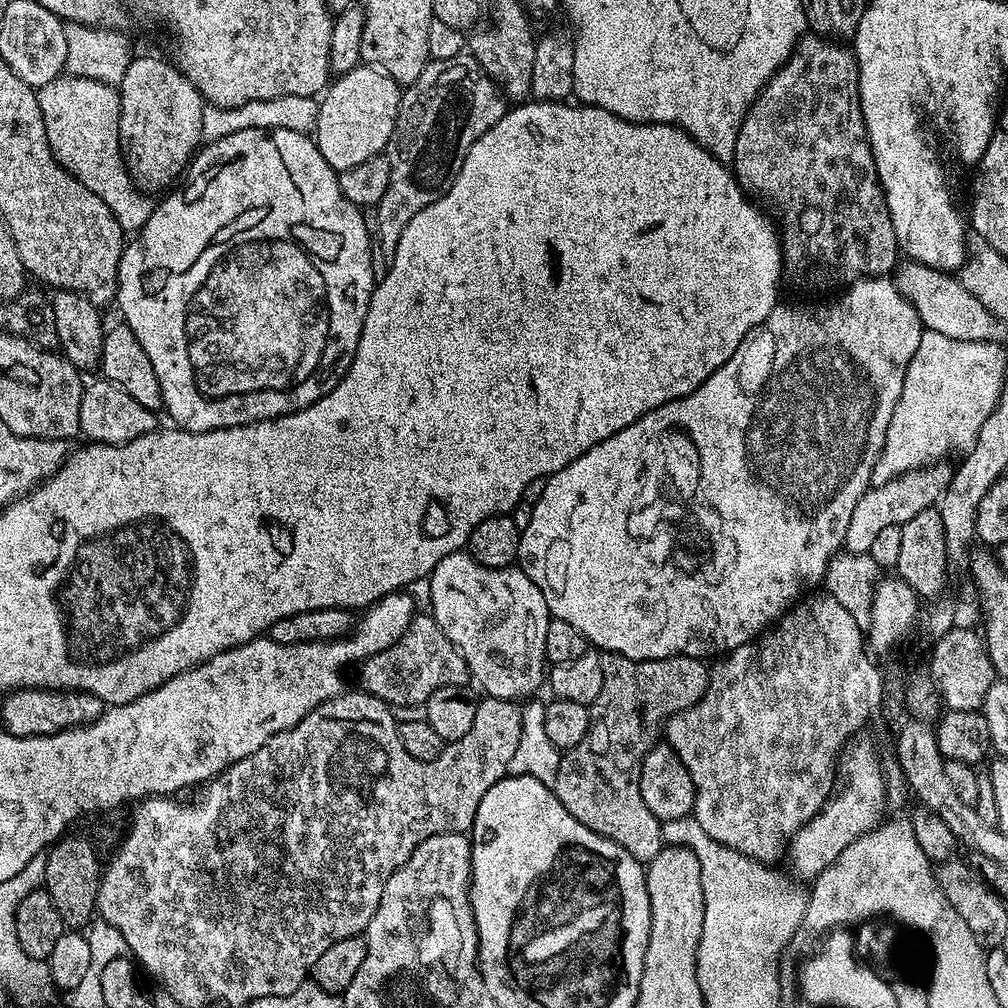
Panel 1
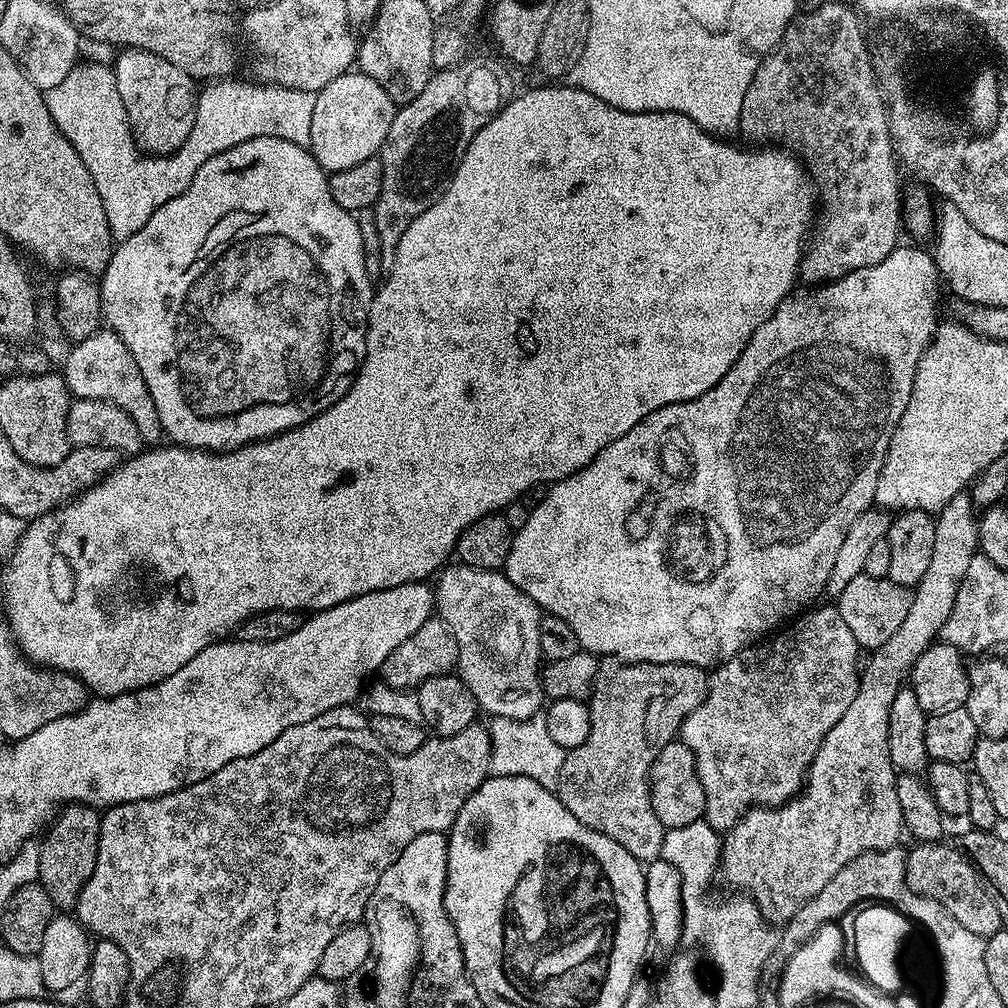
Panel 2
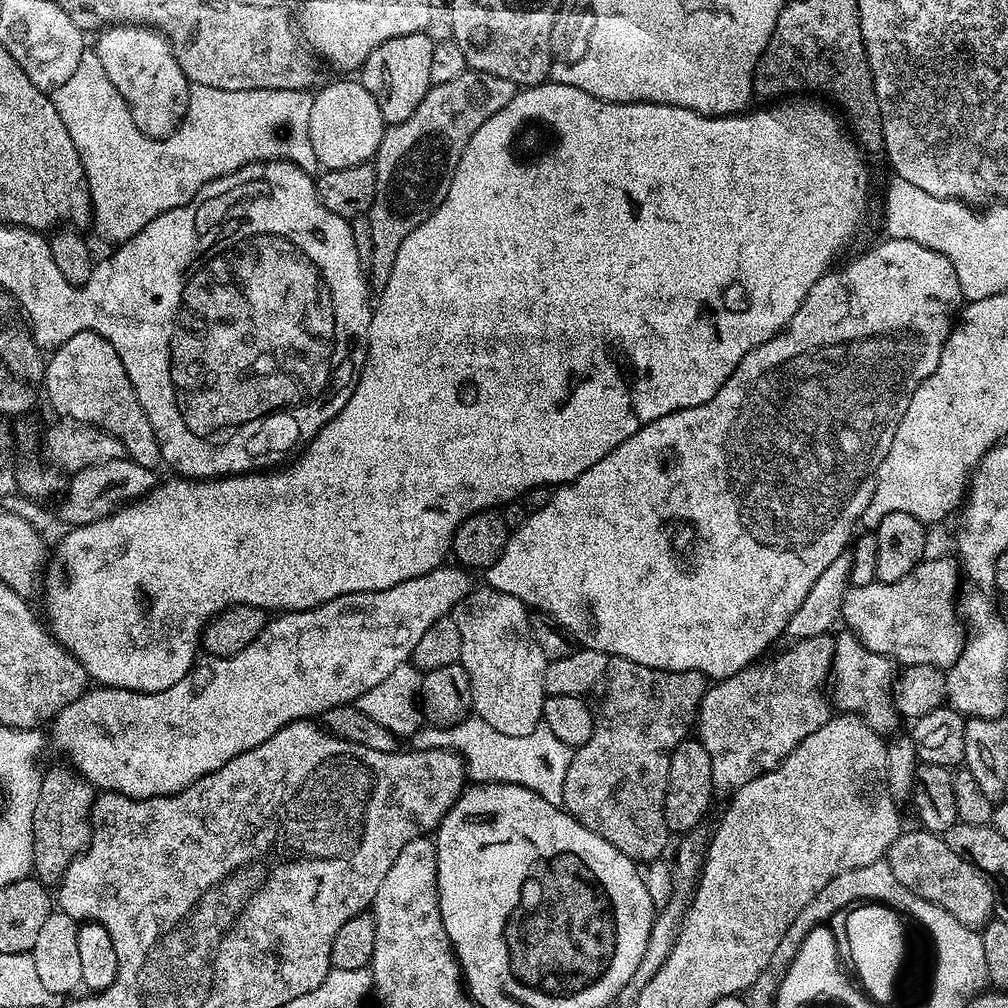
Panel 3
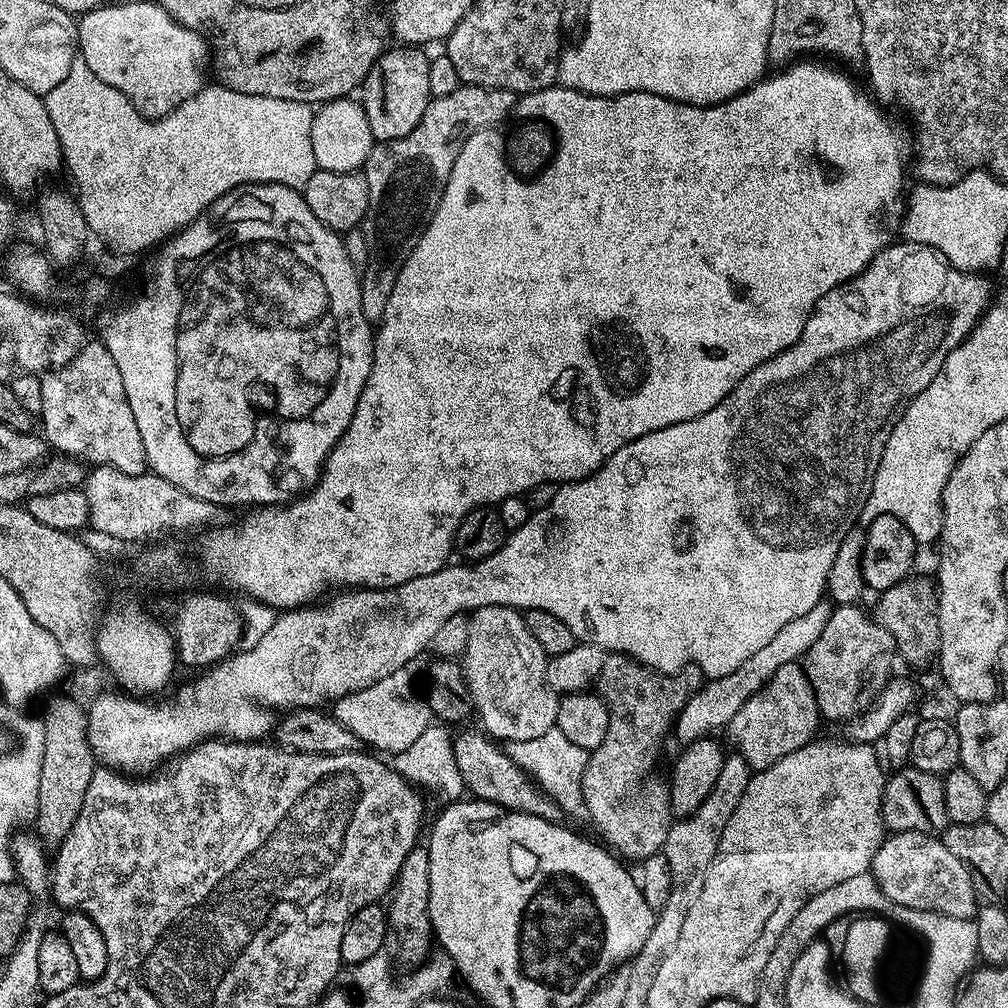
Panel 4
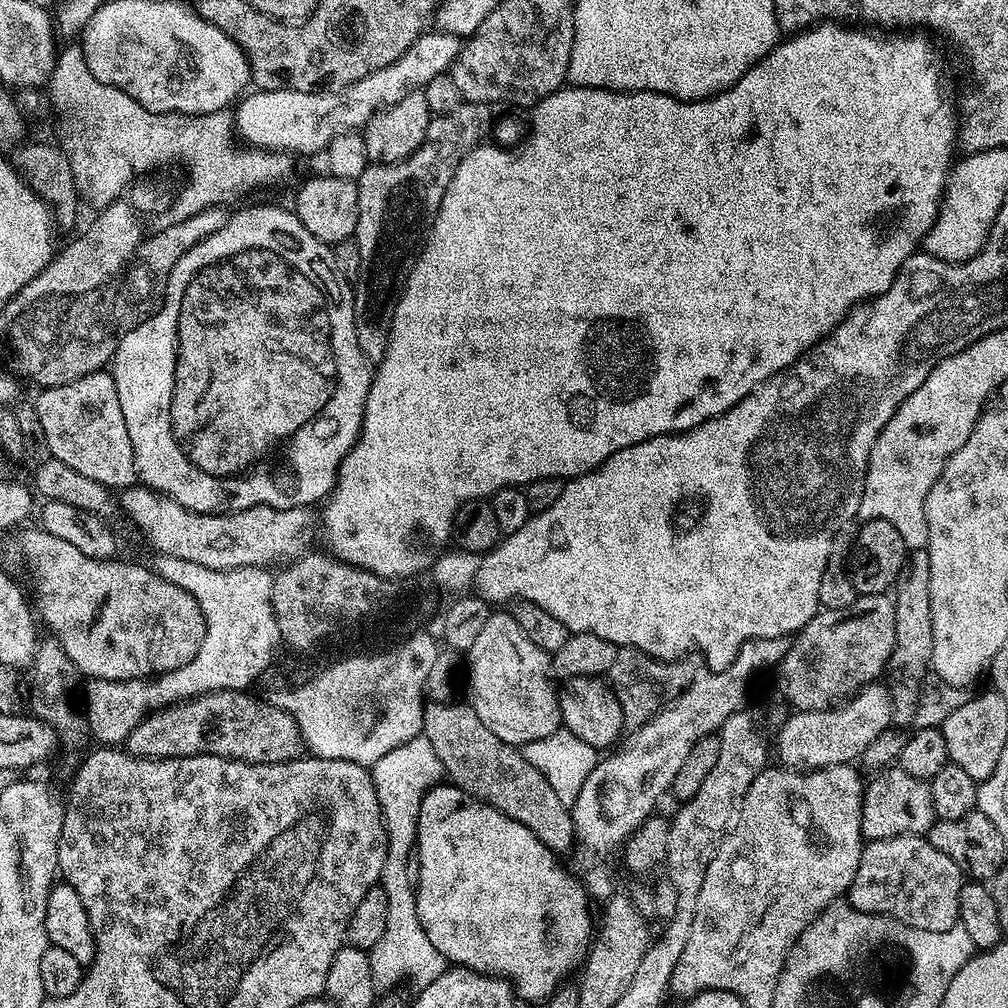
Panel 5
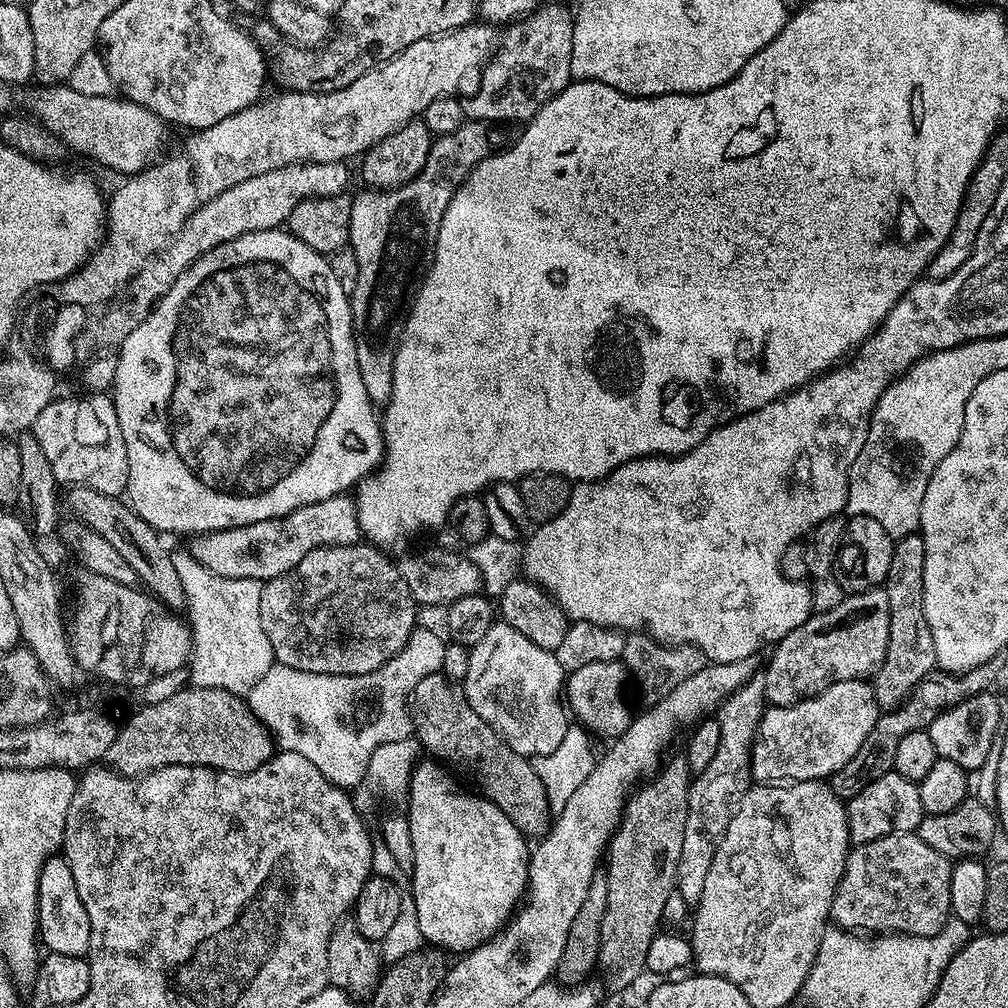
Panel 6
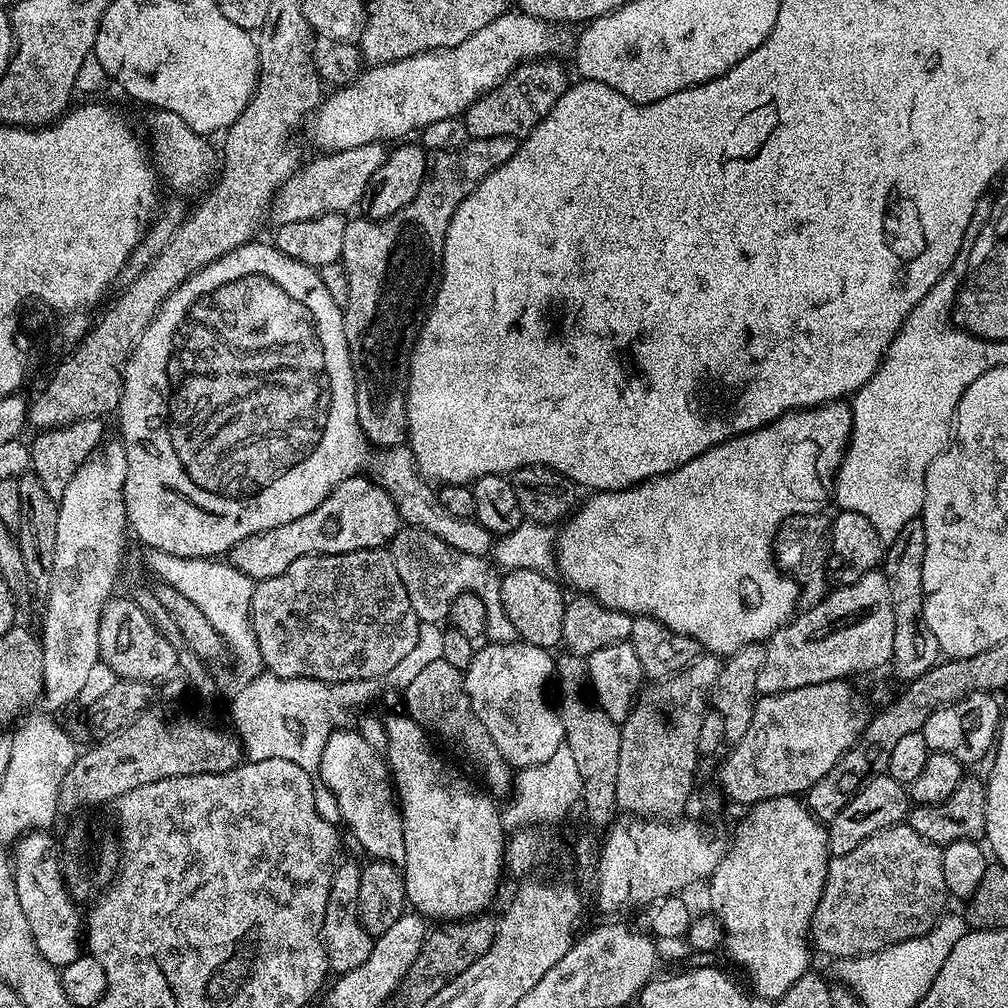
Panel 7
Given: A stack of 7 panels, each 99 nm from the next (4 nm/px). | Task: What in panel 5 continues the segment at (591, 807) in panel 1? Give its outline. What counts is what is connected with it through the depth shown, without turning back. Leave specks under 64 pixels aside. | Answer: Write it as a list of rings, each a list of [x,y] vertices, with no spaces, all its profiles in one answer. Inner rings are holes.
[[[617,647],[616,657],[606,679],[618,698],[618,706],[622,706],[625,729],[638,729],[654,719],[657,712],[665,704],[675,700],[705,668],[704,657],[699,652],[690,652],[678,660],[659,660],[637,648]]]

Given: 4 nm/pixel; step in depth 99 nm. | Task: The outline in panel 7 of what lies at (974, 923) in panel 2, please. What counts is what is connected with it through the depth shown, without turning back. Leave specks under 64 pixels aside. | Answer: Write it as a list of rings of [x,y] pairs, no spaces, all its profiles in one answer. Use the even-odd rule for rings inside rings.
[[[907,822],[866,838],[866,842],[854,846],[850,854],[832,856],[828,861],[826,886],[814,910],[810,929],[810,940],[815,951],[825,952],[831,958],[865,956],[929,932],[945,915],[944,903],[950,900],[946,878],[942,874],[943,857],[943,851],[937,845],[922,838],[922,834],[914,834]]]

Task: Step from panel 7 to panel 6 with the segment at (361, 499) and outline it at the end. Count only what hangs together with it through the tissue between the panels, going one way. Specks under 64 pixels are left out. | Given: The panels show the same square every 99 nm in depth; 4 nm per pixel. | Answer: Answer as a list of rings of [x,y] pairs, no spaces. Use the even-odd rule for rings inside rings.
[[[341,494],[334,498],[326,498],[322,502],[314,502],[310,506],[302,506],[290,514],[270,518],[266,522],[250,522],[250,526],[234,526],[191,537],[190,553],[202,566],[206,566],[206,570],[210,570],[210,574],[218,574],[222,578],[250,578],[263,582],[278,578],[294,566],[298,566],[298,562],[302,562],[302,558],[310,554],[310,550],[355,544],[361,536],[360,514],[356,510],[356,501],[351,495]]]

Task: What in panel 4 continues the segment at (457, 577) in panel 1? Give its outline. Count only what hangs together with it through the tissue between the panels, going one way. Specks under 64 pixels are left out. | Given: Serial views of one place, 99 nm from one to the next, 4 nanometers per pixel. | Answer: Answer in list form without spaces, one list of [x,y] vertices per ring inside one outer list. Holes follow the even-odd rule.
[[[482,606],[468,616],[470,622],[470,642],[462,657],[464,677],[472,695],[472,707],[475,715],[480,715],[483,731],[496,742],[517,740],[526,742],[530,738],[539,738],[556,726],[558,706],[557,693],[548,687],[546,666],[549,657],[544,655],[542,646],[534,642],[534,634],[526,630],[523,615],[515,608],[506,606]]]

